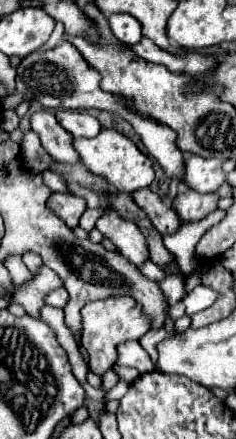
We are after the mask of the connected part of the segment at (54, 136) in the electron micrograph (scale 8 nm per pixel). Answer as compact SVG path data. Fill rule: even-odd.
M41 109L41 111L33 113L31 115L31 129L39 135L43 147L47 149L47 153L55 161L63 161L63 163L77 163L79 161L79 155L71 145L73 137L69 137L69 133L65 129L61 129L61 125L57 125L53 111Z

